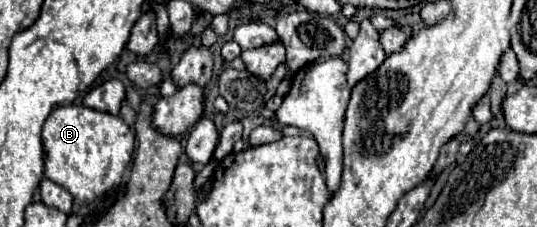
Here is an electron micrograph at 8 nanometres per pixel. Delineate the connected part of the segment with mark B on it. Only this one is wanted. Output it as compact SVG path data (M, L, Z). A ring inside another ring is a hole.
M85 105L57 107L43 125L43 147L47 153L45 177L65 187L73 203L87 205L121 181L131 161L133 141L135 135L121 117L93 111Z

